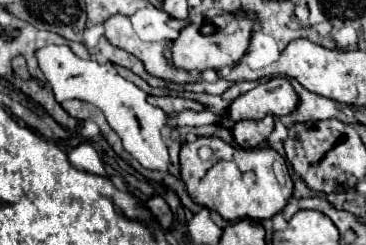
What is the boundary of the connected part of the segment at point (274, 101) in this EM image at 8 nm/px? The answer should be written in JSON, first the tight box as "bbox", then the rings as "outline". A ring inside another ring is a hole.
{"bbox":[225,77,297,119],"outline":[[[285,77],[267,79],[267,83],[259,83],[255,89],[239,95],[225,111],[227,119],[263,119],[265,115],[287,115],[295,109],[297,95],[291,83]]]}

